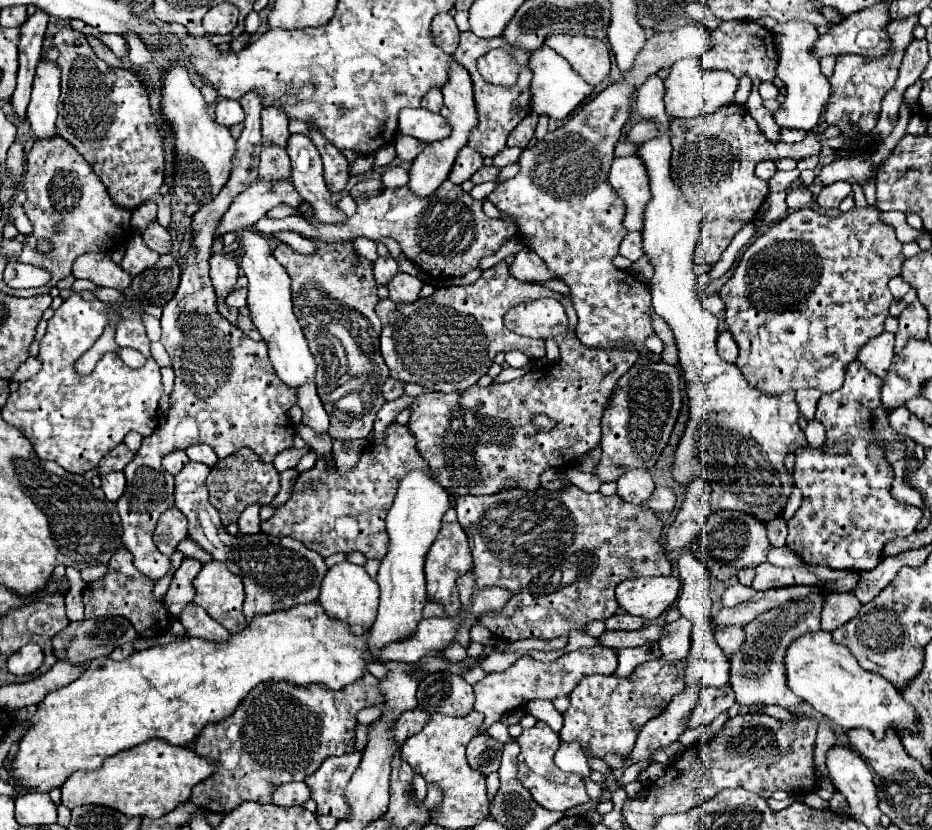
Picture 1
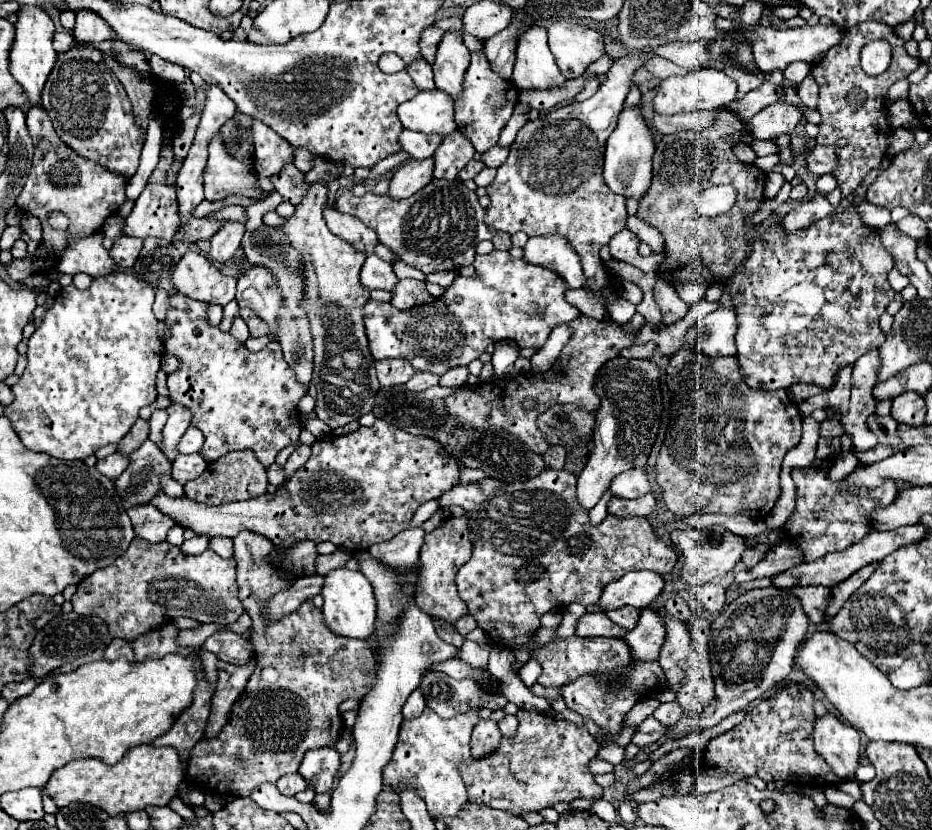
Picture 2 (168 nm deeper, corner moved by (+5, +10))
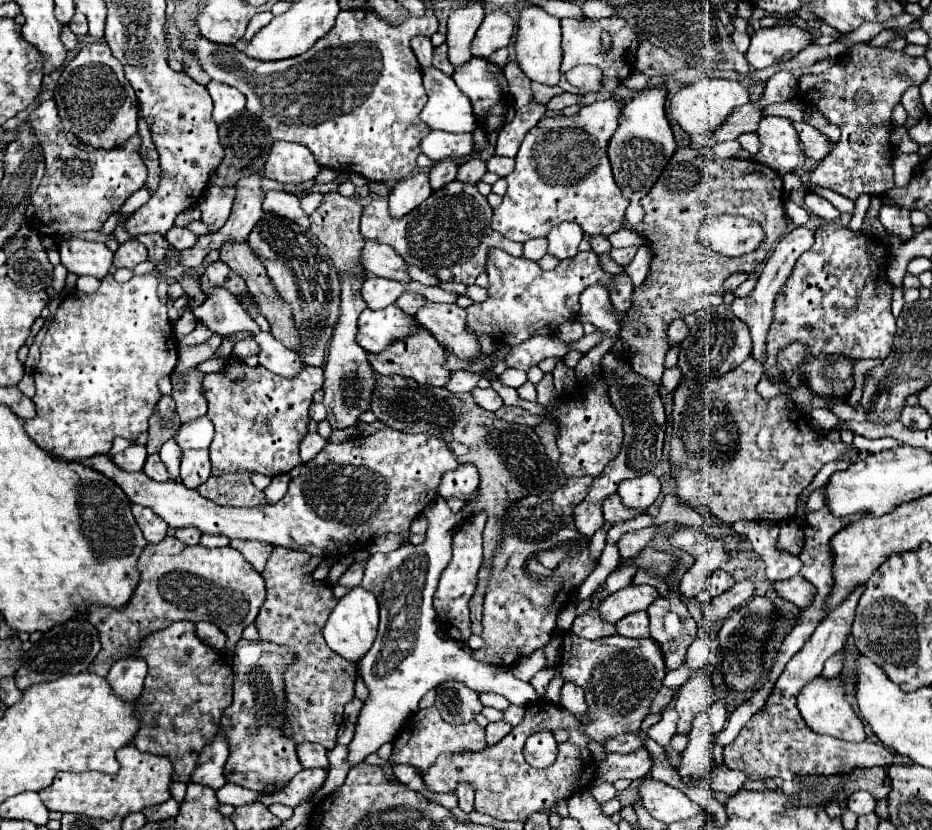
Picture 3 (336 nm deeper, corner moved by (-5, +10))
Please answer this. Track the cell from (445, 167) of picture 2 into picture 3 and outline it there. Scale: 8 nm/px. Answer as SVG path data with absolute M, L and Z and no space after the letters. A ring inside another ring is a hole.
M441 161L441 163L435 163L429 171L429 185L433 191L445 187L447 183L451 183L457 175L457 169L459 169L459 163L461 161Z

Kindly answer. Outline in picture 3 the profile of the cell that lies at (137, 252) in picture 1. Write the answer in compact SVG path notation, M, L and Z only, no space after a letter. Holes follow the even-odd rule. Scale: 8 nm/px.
M129 239L127 243L119 245L119 249L115 251L115 259L113 259L113 265L117 269L121 267L127 267L127 269L133 269L135 265L147 261L147 249L145 245L141 245L139 241L135 239Z

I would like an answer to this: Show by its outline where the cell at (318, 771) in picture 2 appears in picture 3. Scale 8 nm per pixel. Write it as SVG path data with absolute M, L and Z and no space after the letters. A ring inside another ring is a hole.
M297 745L297 757L303 767L329 767L327 749L321 749L321 745Z

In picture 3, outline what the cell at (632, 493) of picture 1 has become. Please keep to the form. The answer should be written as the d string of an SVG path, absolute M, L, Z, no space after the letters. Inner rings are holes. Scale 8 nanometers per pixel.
M645 473L637 479L621 481L617 495L621 497L621 503L629 509L647 509L655 503L655 499L661 493L661 483L653 473Z

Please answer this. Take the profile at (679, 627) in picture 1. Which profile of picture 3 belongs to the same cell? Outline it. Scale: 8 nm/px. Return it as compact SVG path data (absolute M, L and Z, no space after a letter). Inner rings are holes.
M697 669L689 681L681 687L681 695L675 699L675 709L679 713L677 733L689 735L689 725L693 725L693 717L707 709L715 695L709 691L707 669Z

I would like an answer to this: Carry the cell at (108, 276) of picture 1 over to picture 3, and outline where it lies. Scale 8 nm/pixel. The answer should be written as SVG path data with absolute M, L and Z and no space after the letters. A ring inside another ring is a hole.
M61 239L57 245L61 255L61 265L69 273L75 275L91 275L103 279L113 263L113 253L105 247L105 243L85 241L85 239Z

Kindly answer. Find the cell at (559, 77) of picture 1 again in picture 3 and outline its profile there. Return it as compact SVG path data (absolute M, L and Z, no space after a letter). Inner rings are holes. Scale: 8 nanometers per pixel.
M529 5L521 11L517 23L517 61L521 71L537 83L557 85L559 83L559 65L561 65L561 25L559 19L549 15L537 5Z

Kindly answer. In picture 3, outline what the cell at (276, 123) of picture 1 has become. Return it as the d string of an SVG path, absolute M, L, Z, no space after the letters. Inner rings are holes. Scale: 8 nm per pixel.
M277 141L265 163L265 177L279 183L305 183L317 177L321 167L313 161L313 153L297 143Z

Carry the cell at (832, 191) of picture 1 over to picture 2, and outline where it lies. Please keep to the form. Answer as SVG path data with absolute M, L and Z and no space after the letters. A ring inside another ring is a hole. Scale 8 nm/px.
M815 195L813 199L797 203L783 217L783 227L785 227L787 233L793 233L793 231L799 231L803 227L809 227L817 219L823 219L823 217L827 217L831 213L835 213L835 207L823 195Z

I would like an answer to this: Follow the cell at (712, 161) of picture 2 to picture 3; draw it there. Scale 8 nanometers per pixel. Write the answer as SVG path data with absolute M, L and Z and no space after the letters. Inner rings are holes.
M683 147L677 149L675 155L669 159L669 163L665 165L659 181L653 185L653 189L641 199L645 217L641 223L637 223L633 229L645 237L645 241L649 243L649 249L653 251L653 259L649 263L649 275L647 279L633 291L633 303L631 303L631 311L623 317L623 329L621 329L621 337L623 341L629 345L631 349L631 367L635 373L641 373L643 377L649 377L649 381L653 381L653 385L661 387L661 375L663 375L663 361L665 361L665 353L669 349L667 341L665 341L665 327L677 319L677 317L685 317L691 315L699 309L705 309L709 305L721 305L723 303L723 281L737 271L747 271L747 273L755 273L761 263L767 259L769 251L775 245L761 245L757 251L749 253L749 255L741 255L741 257L723 257L707 247L703 247L699 243L699 227L701 221L707 215L745 215L753 221L757 221L763 231L765 231L765 239L769 243L777 243L785 231L787 231L787 219L785 219L785 207L783 207L783 179L779 173L765 173L765 165L759 165L757 161L743 161L743 159L709 159L705 155L699 153L699 149L693 147ZM639 327L647 327L647 335L639 335L637 329Z

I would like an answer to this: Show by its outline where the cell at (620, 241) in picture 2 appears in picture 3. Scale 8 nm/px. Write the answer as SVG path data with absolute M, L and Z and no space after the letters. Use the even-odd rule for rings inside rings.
M623 247L623 249L611 249L609 255L611 255L611 259L613 259L617 265L627 267L627 265L633 261L635 253L637 253L637 247Z

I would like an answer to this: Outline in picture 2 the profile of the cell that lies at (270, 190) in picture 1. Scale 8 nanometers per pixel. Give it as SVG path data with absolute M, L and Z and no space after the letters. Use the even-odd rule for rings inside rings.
M201 217L195 221L189 221L187 231L177 231L175 239L179 241L189 241L189 243L197 243L199 239L211 239L215 235L217 229L221 229L225 221L219 219L211 219L211 217Z

